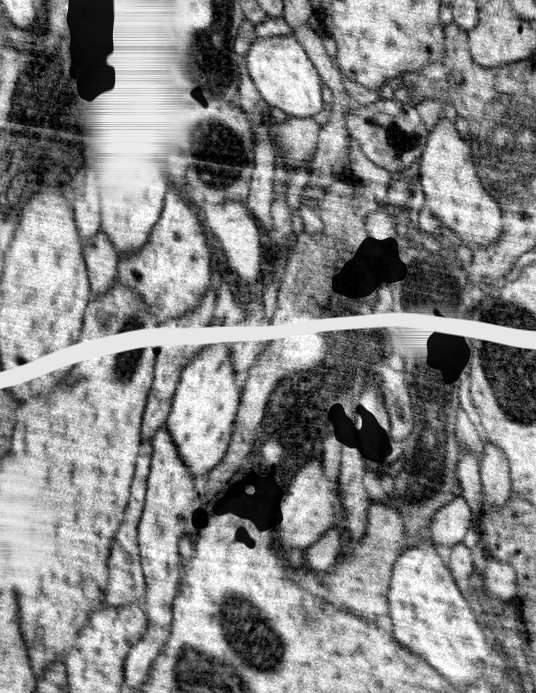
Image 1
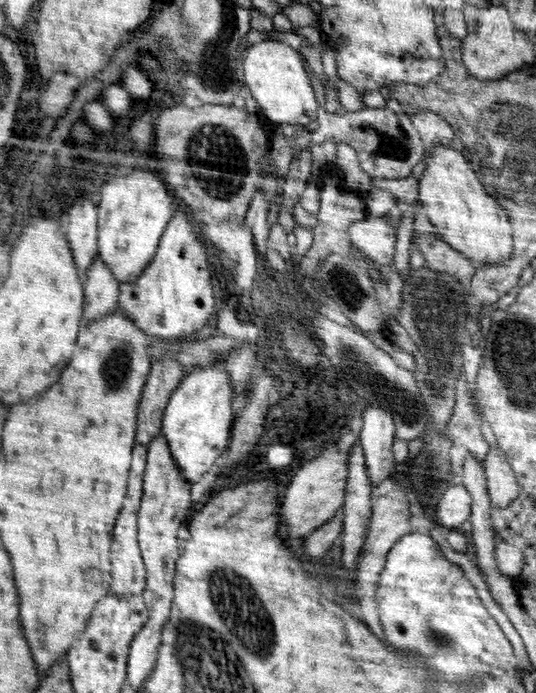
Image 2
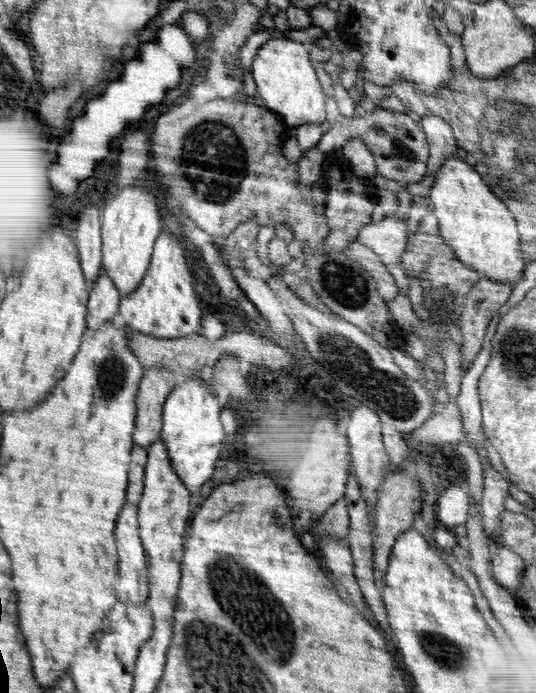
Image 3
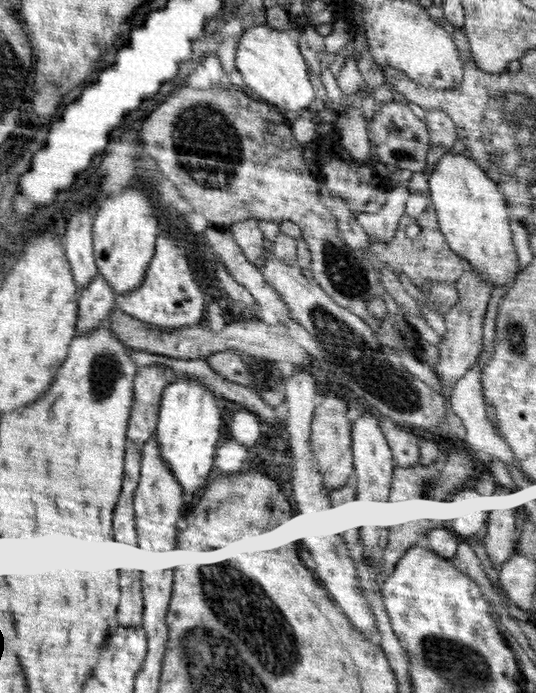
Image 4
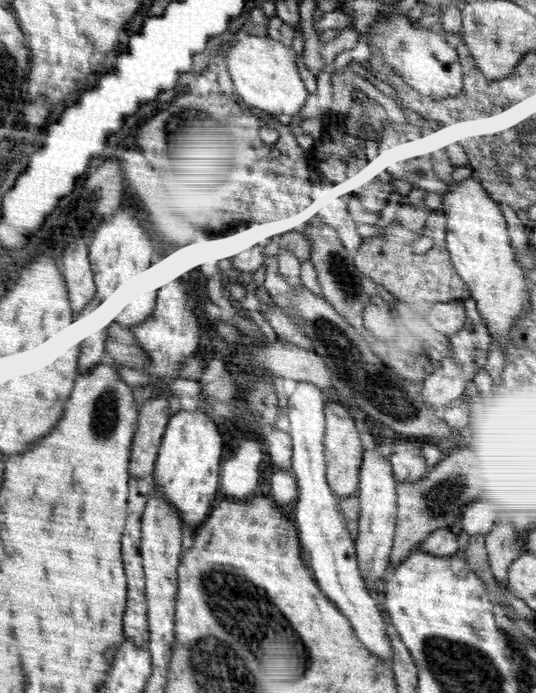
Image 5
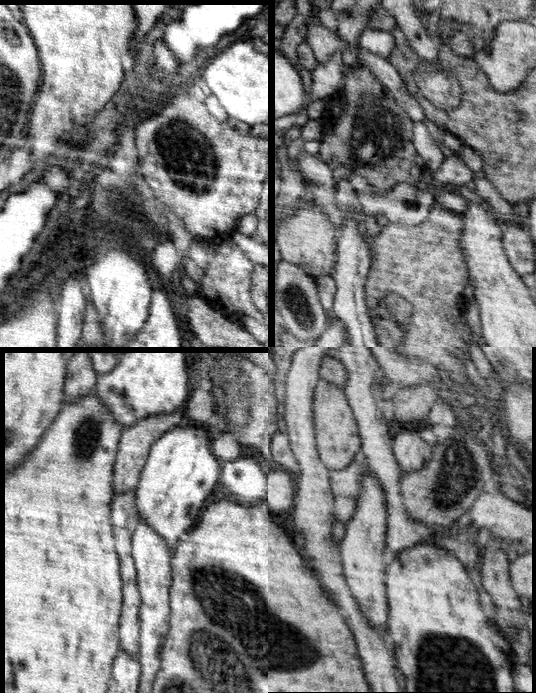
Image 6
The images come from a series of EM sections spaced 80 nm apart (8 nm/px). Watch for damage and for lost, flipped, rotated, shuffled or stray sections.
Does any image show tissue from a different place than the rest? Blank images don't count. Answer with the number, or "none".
none

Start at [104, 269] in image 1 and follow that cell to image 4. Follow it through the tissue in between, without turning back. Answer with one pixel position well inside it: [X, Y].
[98, 299]

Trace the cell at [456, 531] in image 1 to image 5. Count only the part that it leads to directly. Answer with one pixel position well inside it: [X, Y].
[479, 518]

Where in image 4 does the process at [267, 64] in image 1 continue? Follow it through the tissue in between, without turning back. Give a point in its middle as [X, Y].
[269, 60]

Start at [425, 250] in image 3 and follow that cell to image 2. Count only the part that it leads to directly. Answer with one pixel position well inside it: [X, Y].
[440, 256]

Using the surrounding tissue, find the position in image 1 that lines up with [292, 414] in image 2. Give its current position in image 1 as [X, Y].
[285, 411]

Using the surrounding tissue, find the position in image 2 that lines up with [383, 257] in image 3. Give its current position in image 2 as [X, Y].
[375, 255]

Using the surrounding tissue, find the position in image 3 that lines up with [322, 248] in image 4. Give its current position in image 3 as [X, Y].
[318, 257]

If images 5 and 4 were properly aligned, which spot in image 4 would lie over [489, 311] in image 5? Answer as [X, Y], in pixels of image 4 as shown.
[484, 292]

